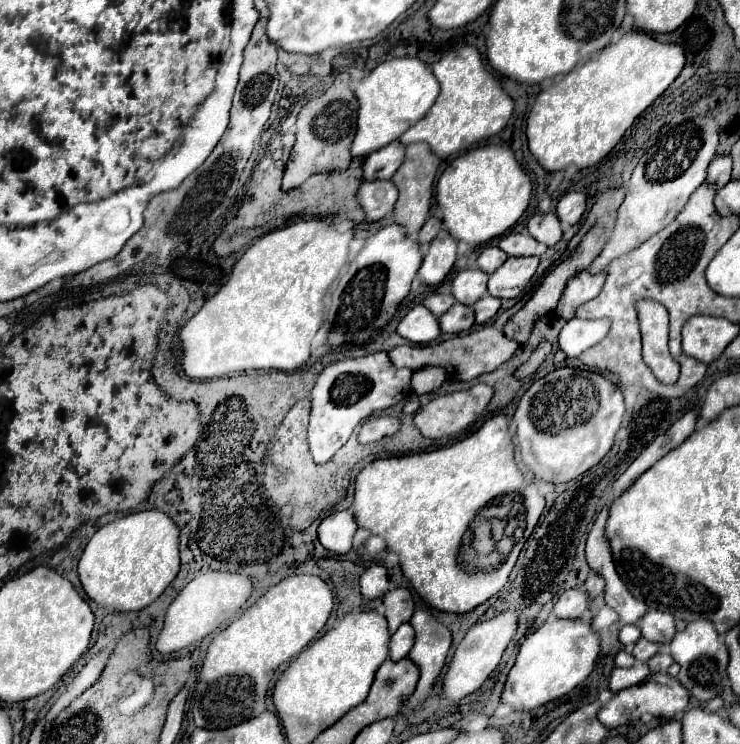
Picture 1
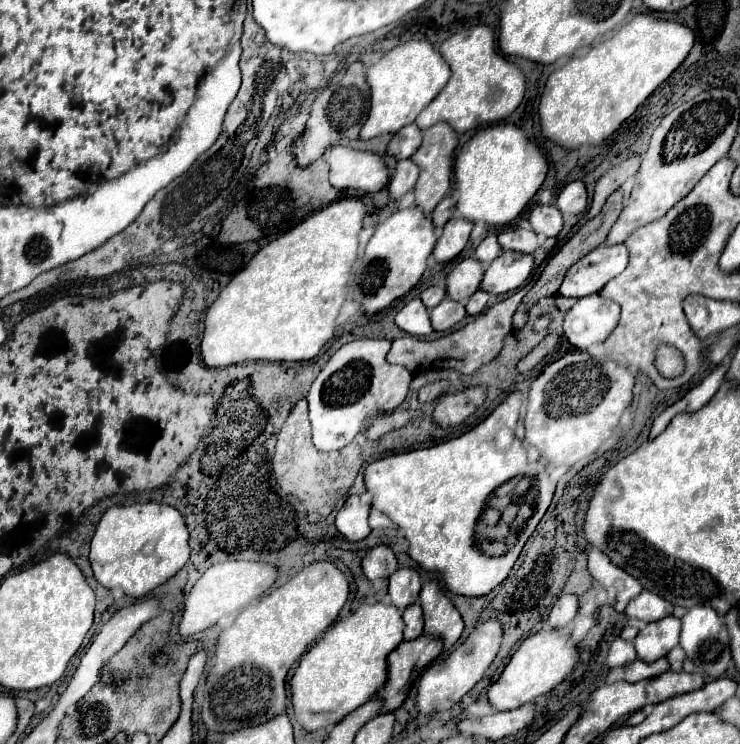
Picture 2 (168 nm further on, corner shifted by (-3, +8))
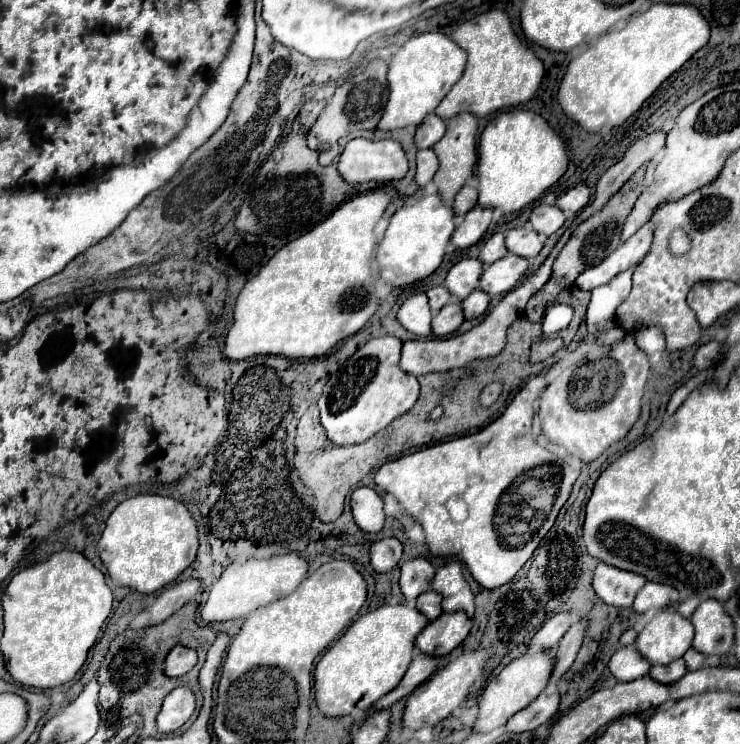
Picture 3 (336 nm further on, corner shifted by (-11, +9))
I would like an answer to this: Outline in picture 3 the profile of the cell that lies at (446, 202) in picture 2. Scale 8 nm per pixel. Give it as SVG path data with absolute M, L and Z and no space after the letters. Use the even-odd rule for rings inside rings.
M464 186L454 198L454 210L458 216L466 214L478 202L478 190L472 186Z

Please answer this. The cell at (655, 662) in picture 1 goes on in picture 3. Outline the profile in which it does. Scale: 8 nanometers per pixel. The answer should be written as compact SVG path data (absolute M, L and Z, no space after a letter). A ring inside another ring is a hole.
M690 648L690 650L686 650L684 660L686 660L688 670L698 670L698 668L702 668L702 666L704 666L706 656L704 656L704 654L700 654L700 652L696 652L694 648Z

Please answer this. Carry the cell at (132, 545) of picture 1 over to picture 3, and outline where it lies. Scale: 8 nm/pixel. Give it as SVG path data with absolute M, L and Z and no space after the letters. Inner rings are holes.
M144 494L128 498L114 508L98 542L98 554L110 578L140 594L154 594L172 584L196 558L198 530L188 508L170 498Z

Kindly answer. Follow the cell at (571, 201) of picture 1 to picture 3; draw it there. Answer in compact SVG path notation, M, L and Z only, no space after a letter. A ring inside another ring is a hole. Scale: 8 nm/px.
M578 184L572 190L568 190L566 194L562 194L556 202L556 206L566 214L566 216L574 216L578 214L586 204L590 202L590 188L586 184Z

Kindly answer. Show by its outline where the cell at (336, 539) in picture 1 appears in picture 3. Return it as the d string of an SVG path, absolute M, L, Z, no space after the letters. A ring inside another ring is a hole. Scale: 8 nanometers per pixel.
M356 488L352 492L352 514L356 524L364 532L380 532L384 526L384 502L382 496L372 488Z

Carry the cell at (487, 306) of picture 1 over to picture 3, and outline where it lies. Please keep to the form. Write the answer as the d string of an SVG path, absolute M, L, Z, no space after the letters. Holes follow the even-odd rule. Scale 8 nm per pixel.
M474 290L470 296L466 296L462 300L462 312L464 312L464 318L466 320L472 320L472 318L478 318L486 312L490 304L490 296L482 290Z

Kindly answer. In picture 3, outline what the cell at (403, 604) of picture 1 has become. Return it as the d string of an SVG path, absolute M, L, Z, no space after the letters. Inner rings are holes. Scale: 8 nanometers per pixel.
M414 558L406 560L402 564L402 576L400 576L400 590L408 602L416 600L422 592L432 588L434 578L434 566L426 558Z

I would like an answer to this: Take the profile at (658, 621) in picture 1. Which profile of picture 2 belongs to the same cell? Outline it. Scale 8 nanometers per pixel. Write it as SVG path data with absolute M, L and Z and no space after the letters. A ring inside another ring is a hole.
M642 591L636 599L632 599L632 603L626 607L626 615L640 619L644 623L654 623L660 621L668 615L672 615L674 605L660 599L658 595L650 593L650 591Z

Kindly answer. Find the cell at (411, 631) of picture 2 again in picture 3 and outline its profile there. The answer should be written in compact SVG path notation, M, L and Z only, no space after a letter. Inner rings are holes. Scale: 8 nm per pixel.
M428 590L428 592L420 594L416 608L418 608L422 614L426 614L428 620L436 620L436 618L442 614L440 602L442 602L442 596L436 594L434 590Z

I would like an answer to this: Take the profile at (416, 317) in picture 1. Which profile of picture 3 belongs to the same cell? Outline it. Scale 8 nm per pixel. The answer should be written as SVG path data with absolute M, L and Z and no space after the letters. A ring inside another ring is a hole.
M414 294L404 300L404 304L398 310L398 322L416 336L430 336L432 328L432 314L428 306L426 294Z

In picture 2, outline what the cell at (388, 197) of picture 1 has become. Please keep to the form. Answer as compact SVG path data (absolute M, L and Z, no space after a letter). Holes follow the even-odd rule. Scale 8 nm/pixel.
M410 159L398 161L396 169L394 169L394 173L392 173L392 177L390 177L388 185L386 185L390 201L396 201L402 195L406 195L408 191L412 191L416 179L418 179L418 167Z

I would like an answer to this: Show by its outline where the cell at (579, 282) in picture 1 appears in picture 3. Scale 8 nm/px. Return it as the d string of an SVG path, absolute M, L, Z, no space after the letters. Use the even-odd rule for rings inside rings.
M646 222L630 240L622 242L606 260L602 260L598 266L588 268L580 278L576 280L576 286L580 290L594 290L596 286L602 286L610 282L616 274L628 270L628 266L638 264L646 252L650 250L654 238L654 224Z

